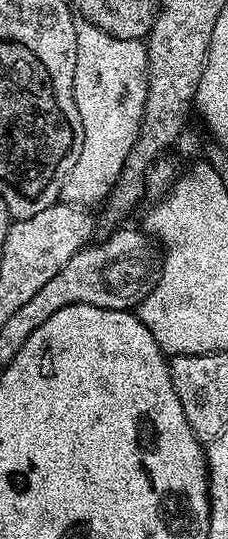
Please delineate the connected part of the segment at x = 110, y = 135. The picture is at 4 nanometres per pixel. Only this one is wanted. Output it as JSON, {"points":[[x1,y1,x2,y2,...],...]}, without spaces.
{"points":[[78,19,76,23,73,93,83,122,83,150,79,150,79,159,63,178,59,200,63,204,93,206,89,204,108,201,127,154,141,135,149,89,149,50,140,40,117,40,86,20]]}

